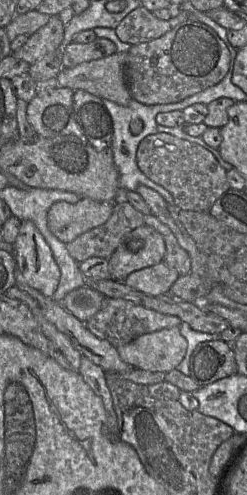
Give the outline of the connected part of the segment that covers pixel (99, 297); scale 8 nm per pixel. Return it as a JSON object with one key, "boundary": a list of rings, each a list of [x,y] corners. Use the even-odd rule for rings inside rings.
{"boundary":[[[84,285],[67,293],[60,304],[85,323],[102,308],[106,299],[101,292]]]}

